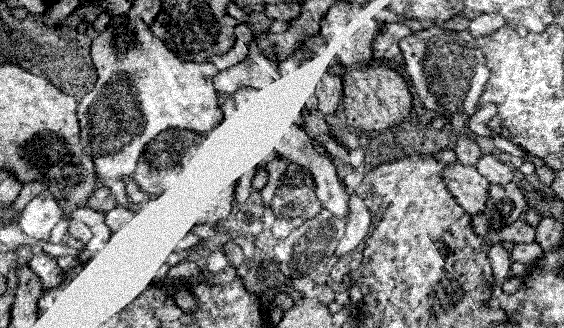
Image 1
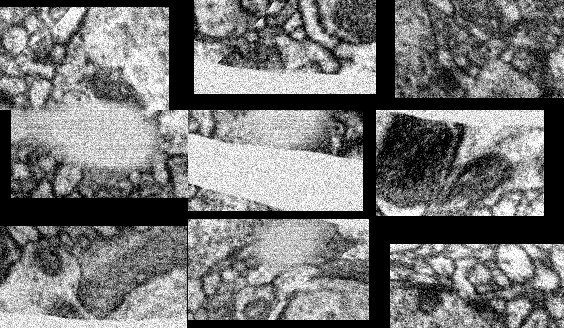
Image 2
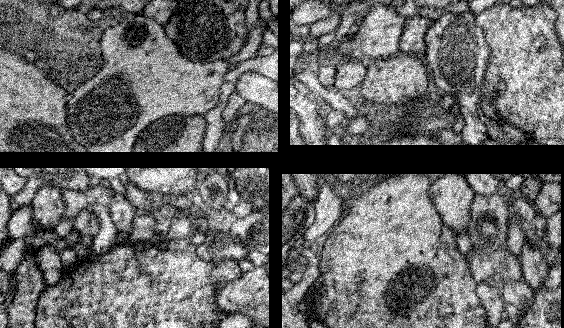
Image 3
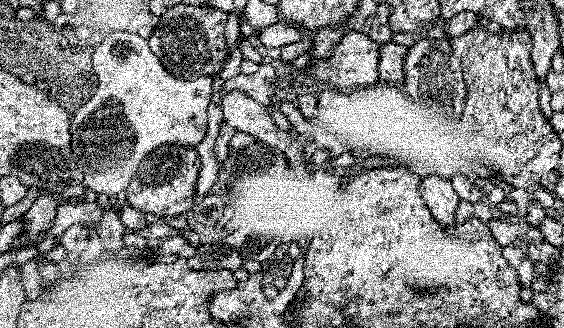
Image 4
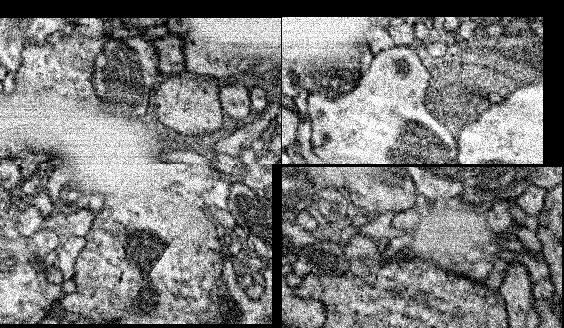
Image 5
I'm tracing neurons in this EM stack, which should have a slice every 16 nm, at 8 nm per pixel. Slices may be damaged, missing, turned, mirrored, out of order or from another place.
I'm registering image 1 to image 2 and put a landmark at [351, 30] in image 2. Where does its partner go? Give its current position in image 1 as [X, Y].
[201, 50]

